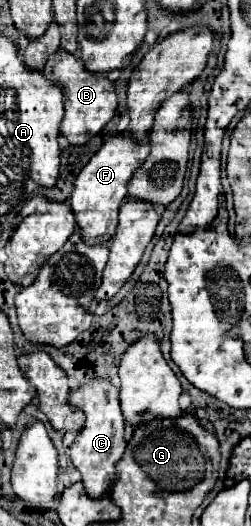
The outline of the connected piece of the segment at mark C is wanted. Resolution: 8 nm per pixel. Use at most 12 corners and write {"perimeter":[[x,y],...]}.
{"perimeter":[[92,377],[68,399],[86,415],[70,447],[86,493],[116,479],[126,423],[118,389]]}

